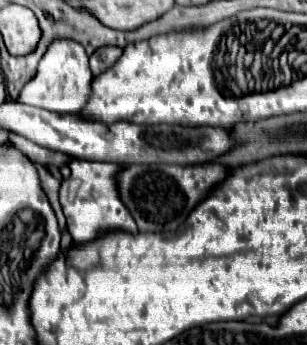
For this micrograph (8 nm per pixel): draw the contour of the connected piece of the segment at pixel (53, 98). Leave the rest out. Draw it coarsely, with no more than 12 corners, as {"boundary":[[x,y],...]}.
{"boundary":[[54,38],[16,102],[76,114],[92,72],[80,42]]}

